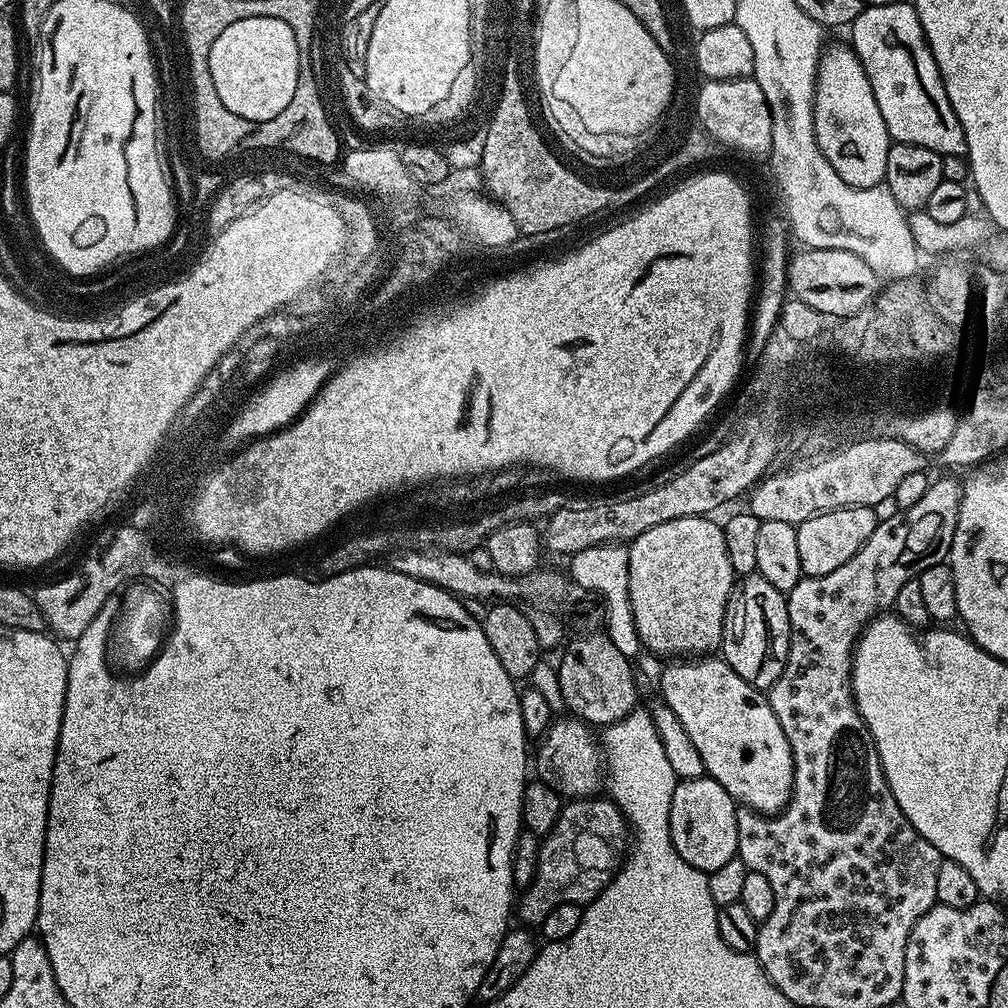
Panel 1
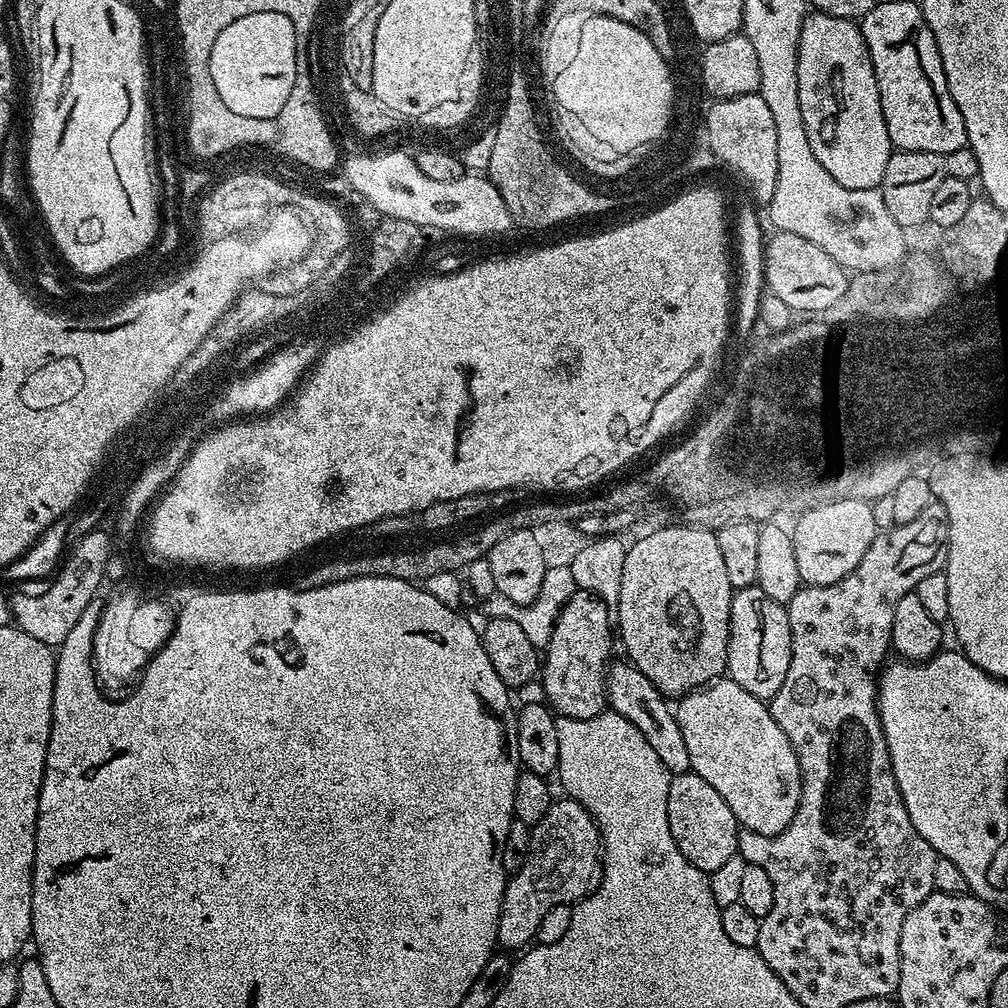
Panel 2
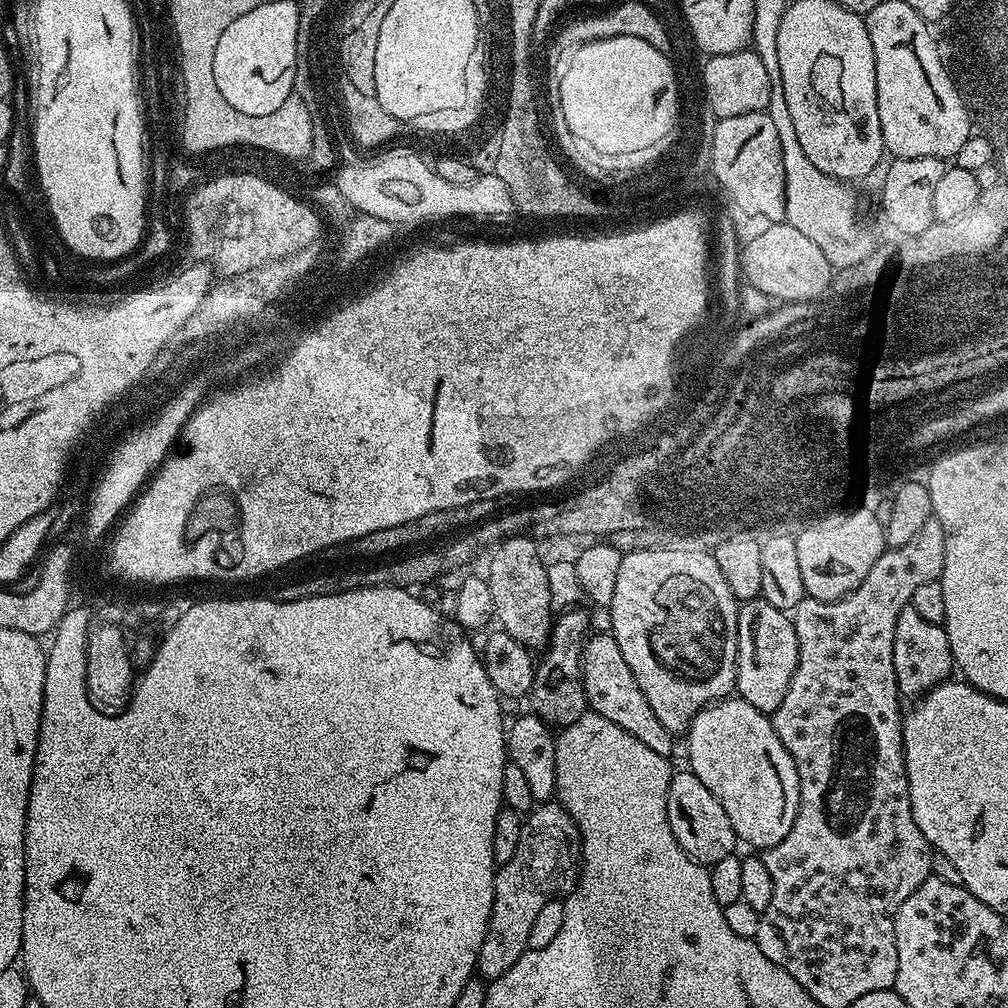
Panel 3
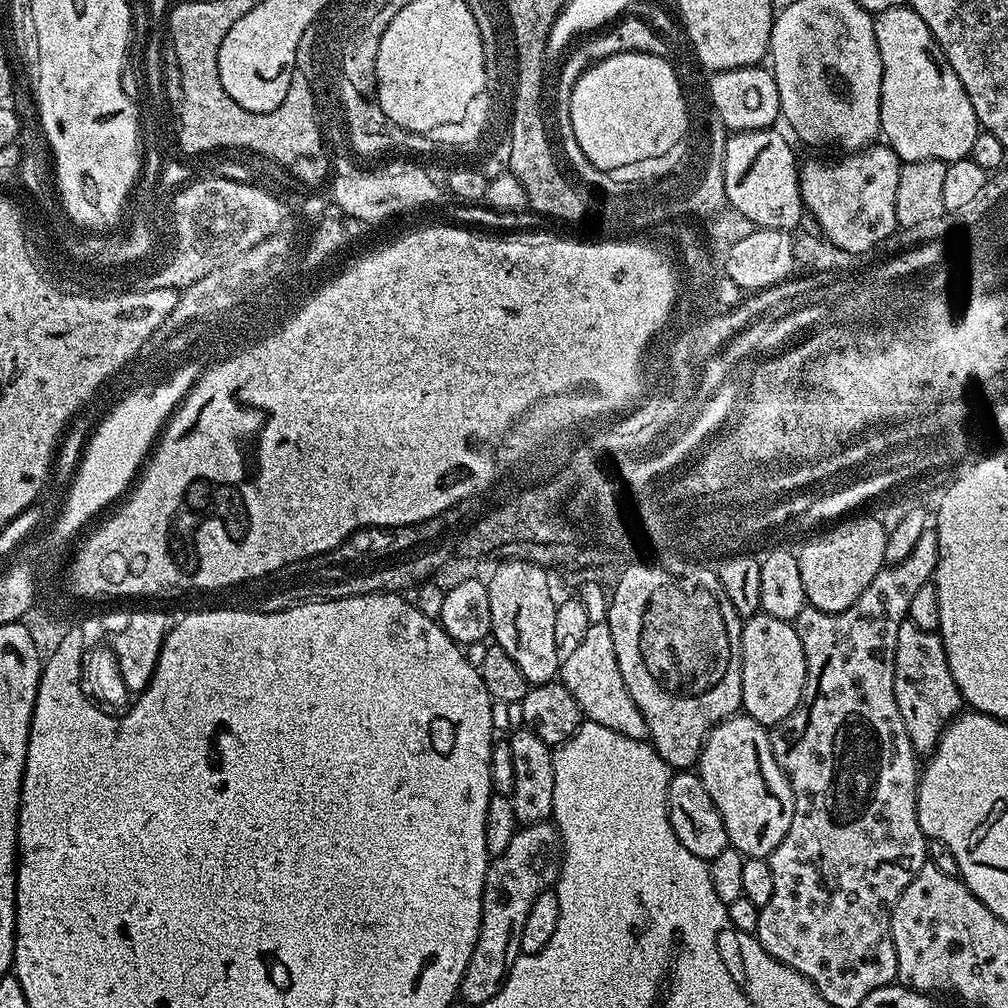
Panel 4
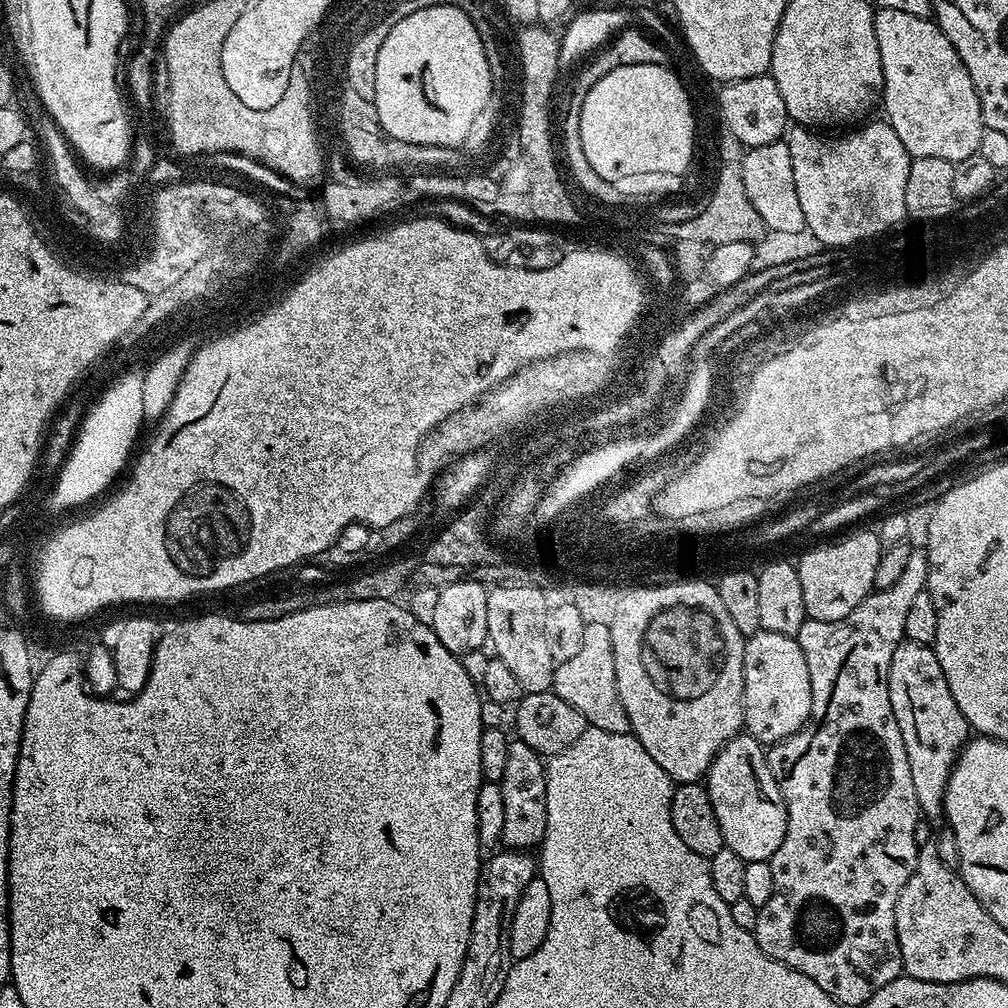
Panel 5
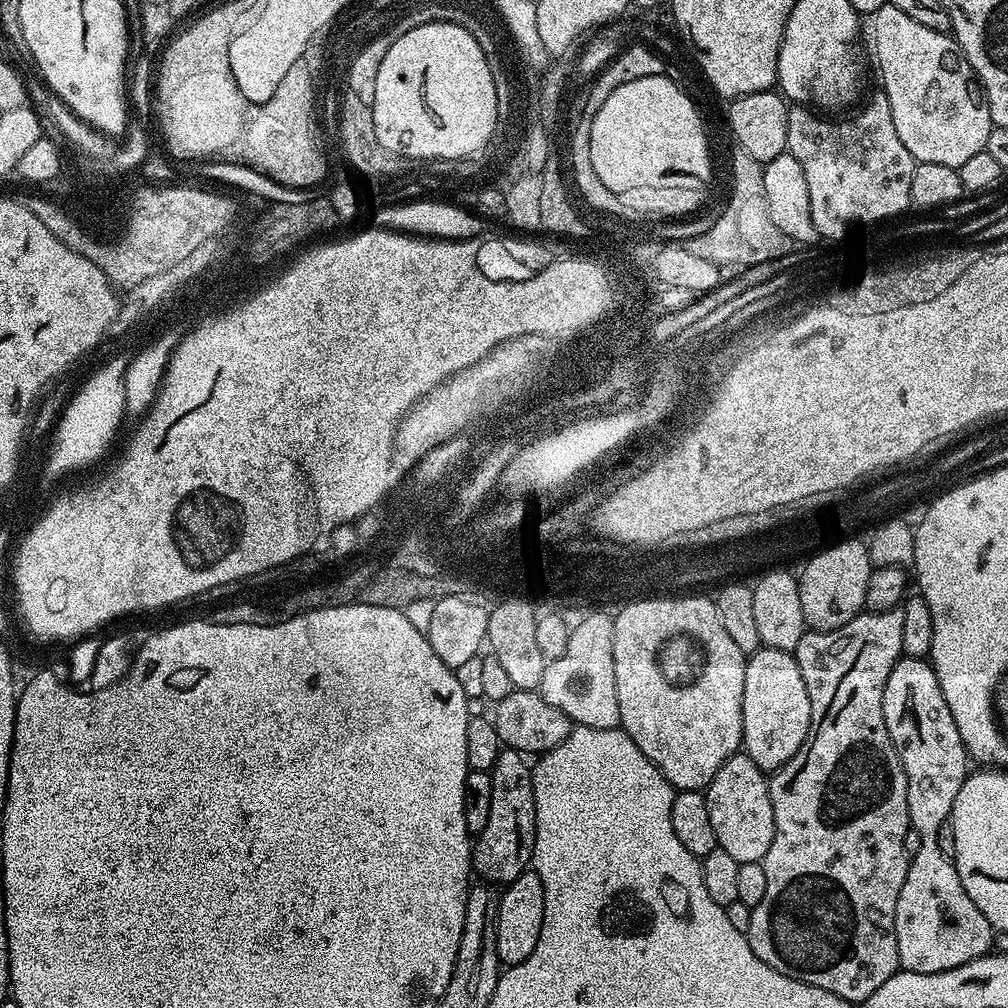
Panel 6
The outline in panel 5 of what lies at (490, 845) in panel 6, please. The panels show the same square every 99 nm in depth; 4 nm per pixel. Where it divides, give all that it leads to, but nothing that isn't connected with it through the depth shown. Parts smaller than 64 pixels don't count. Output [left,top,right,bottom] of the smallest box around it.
[499,738,546,850]

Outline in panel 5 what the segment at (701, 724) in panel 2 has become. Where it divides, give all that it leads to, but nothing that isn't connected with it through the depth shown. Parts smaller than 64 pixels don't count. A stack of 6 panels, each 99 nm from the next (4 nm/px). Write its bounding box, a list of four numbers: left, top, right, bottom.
[706,734,786,862]

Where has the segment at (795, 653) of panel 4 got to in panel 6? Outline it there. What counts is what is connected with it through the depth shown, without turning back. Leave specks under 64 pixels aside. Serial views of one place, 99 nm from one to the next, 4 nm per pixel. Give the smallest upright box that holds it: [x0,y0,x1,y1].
[742,647,812,774]

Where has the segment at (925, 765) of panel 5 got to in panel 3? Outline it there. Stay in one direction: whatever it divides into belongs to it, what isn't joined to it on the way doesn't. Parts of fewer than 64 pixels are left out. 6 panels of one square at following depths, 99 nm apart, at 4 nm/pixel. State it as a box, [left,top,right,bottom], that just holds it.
[894,606,954,698]

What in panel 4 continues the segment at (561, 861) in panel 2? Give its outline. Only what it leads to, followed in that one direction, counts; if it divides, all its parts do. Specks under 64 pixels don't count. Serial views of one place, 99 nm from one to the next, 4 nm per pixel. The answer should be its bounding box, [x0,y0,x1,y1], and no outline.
[459,822,562,1006]

